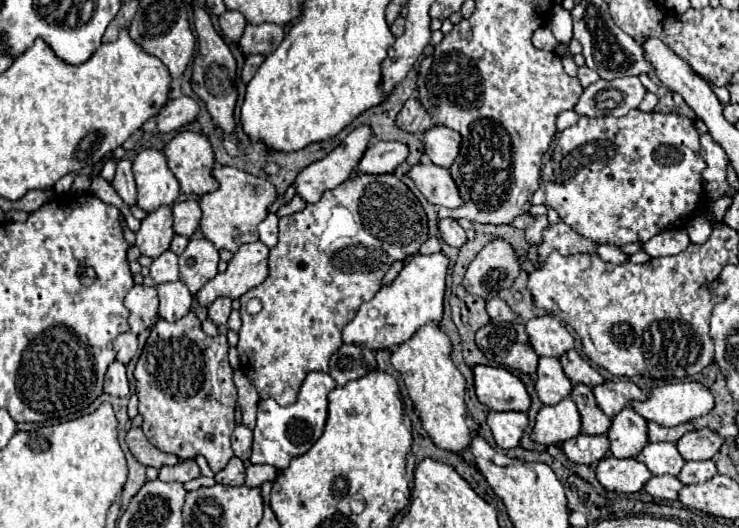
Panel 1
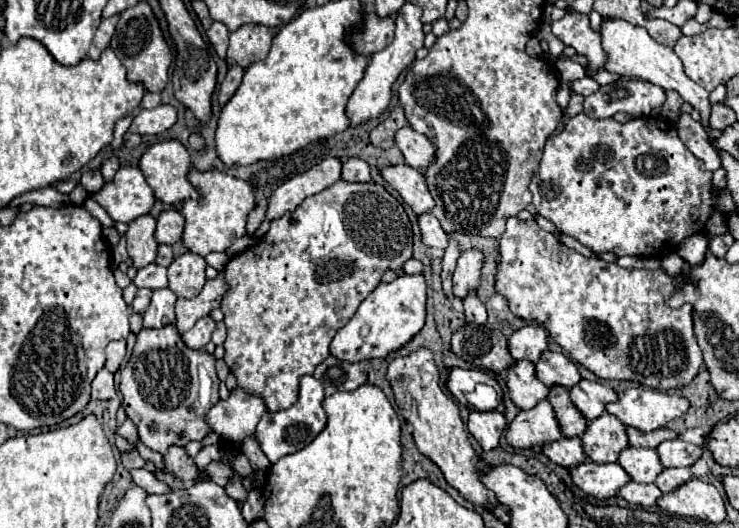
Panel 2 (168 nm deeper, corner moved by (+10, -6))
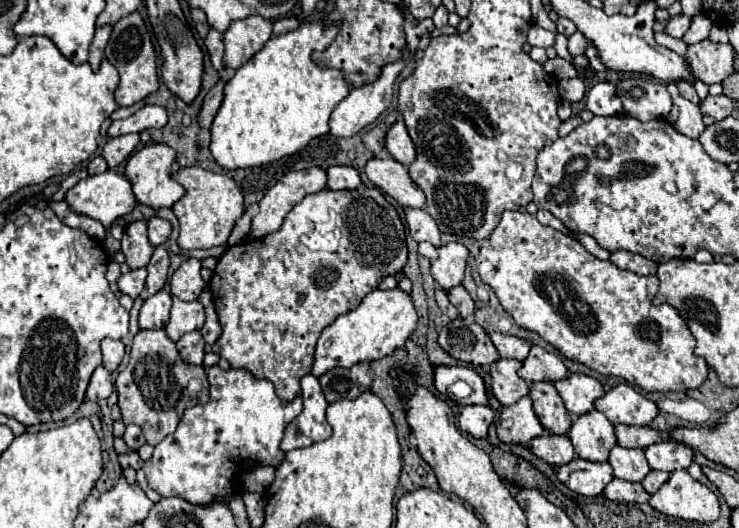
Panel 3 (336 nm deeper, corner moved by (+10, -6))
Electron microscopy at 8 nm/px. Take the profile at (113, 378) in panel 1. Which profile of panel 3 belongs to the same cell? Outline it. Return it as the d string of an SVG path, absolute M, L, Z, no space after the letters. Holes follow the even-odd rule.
M98 365L96 371L92 373L90 377L90 383L88 383L88 389L86 389L86 399L88 401L100 401L100 399L106 399L110 397L112 393L112 379L110 379L110 373Z

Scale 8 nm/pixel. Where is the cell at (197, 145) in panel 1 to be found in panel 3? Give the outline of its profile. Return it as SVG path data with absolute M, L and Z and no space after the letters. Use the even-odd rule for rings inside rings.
M152 143L152 145L144 145L128 159L122 175L132 183L132 193L140 205L160 209L160 207L172 207L186 193L184 187L172 179L174 169L176 169L174 149L170 149L168 145Z

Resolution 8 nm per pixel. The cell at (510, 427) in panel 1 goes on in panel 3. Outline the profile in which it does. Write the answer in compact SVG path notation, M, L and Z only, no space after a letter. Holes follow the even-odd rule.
M462 405L458 415L460 431L470 433L472 437L486 437L488 427L494 421L494 411L488 405Z

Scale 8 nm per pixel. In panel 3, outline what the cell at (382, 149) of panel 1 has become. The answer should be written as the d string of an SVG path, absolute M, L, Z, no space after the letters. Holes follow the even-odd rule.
M328 167L326 169L326 187L332 191L342 191L342 189L356 189L362 181L356 169L350 167Z

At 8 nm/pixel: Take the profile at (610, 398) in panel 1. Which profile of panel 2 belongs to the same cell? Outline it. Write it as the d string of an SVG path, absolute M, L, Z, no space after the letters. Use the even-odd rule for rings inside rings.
M582 379L574 389L570 389L570 399L578 407L578 411L588 419L596 419L606 411L608 403L618 401L618 395L612 387Z

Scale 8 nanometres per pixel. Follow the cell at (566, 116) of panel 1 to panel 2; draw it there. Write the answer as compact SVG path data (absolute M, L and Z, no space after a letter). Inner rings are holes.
M572 93L570 103L564 107L564 117L574 117L574 115L578 115L578 113L582 111L582 101L584 101L584 97L578 97L576 93Z

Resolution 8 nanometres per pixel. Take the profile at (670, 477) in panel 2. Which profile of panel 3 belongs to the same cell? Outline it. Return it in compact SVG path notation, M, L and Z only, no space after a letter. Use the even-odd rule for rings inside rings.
M650 471L650 473L642 479L642 487L644 487L650 495L654 495L654 493L660 489L660 485L668 481L668 477L670 477L670 475L664 473L664 471Z

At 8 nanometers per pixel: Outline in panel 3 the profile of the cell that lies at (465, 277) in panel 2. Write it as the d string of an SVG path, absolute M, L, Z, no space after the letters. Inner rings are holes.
M448 243L438 247L438 257L430 261L430 273L442 289L452 289L462 283L466 269L468 249L460 243Z

